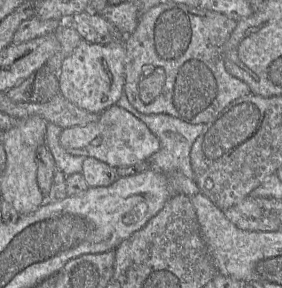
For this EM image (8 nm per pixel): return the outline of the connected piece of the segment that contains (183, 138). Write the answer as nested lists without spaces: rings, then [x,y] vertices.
[[[124,92],[117,101],[116,105],[132,113],[136,118],[142,121],[159,139],[159,150],[152,154],[145,161],[149,162],[153,168],[163,173],[176,171],[181,172],[191,180],[194,179],[194,172],[192,170],[190,161],[190,152],[194,141],[205,130],[206,124],[191,124],[168,114],[142,114],[129,103]]]

